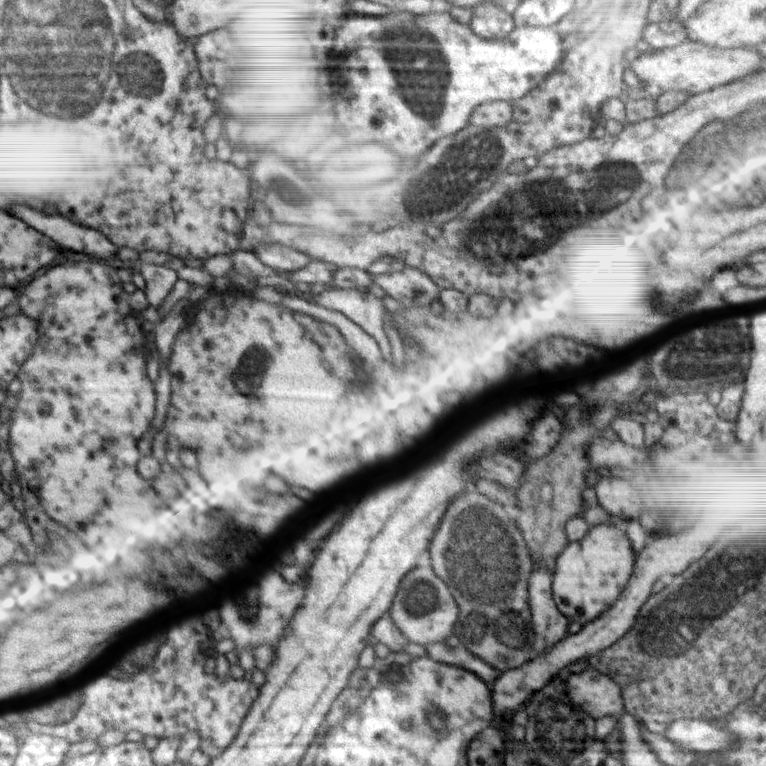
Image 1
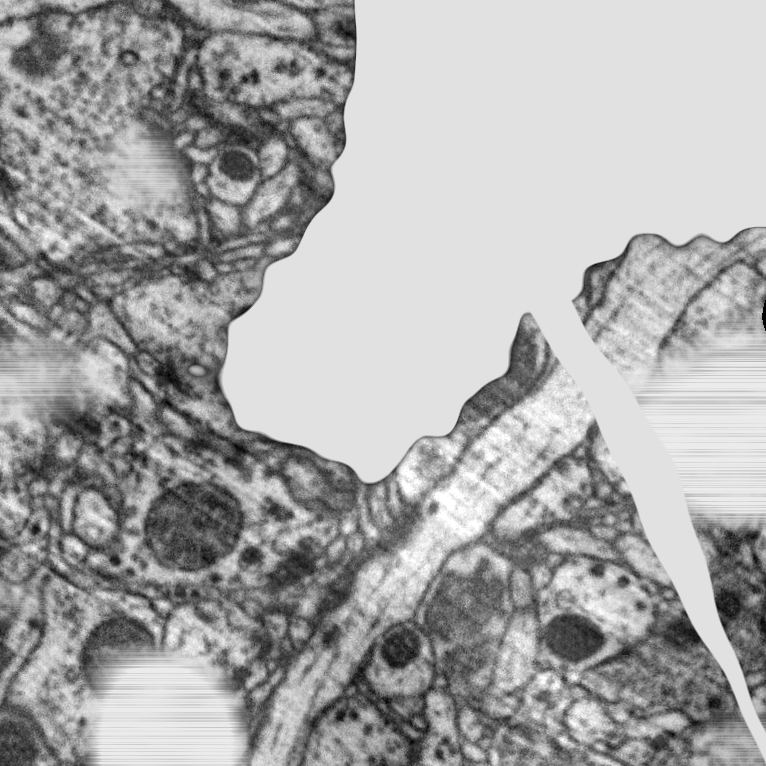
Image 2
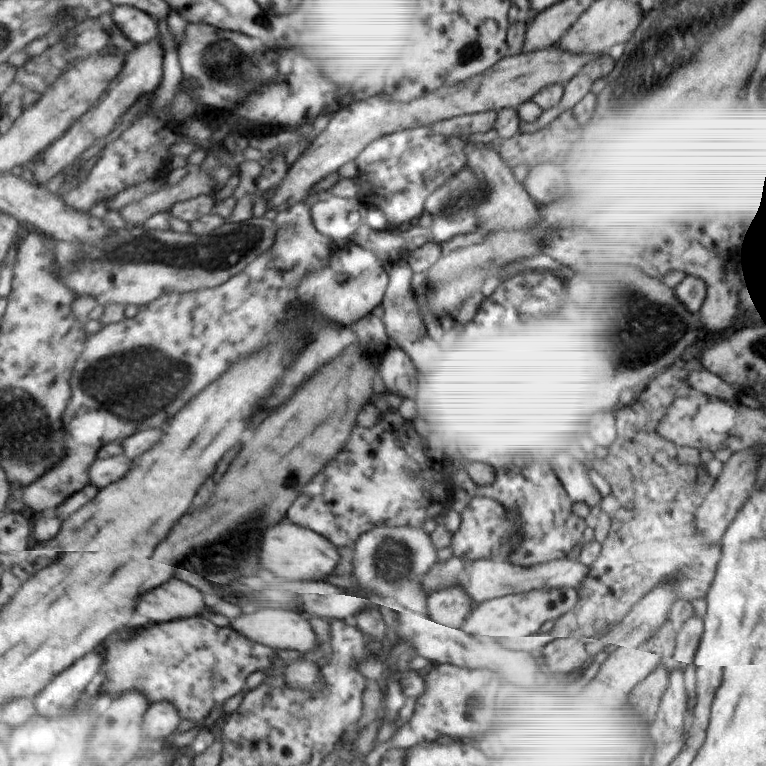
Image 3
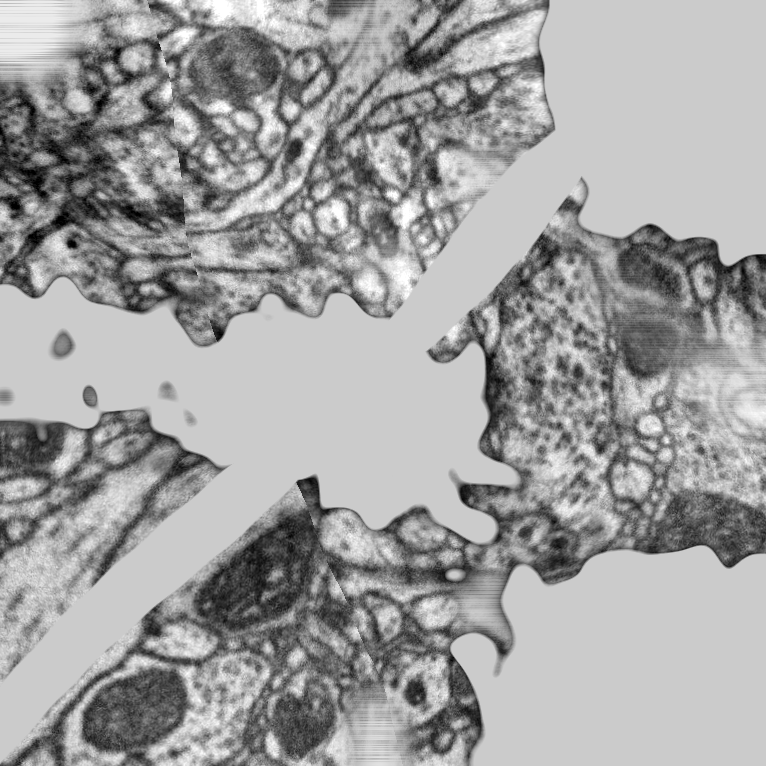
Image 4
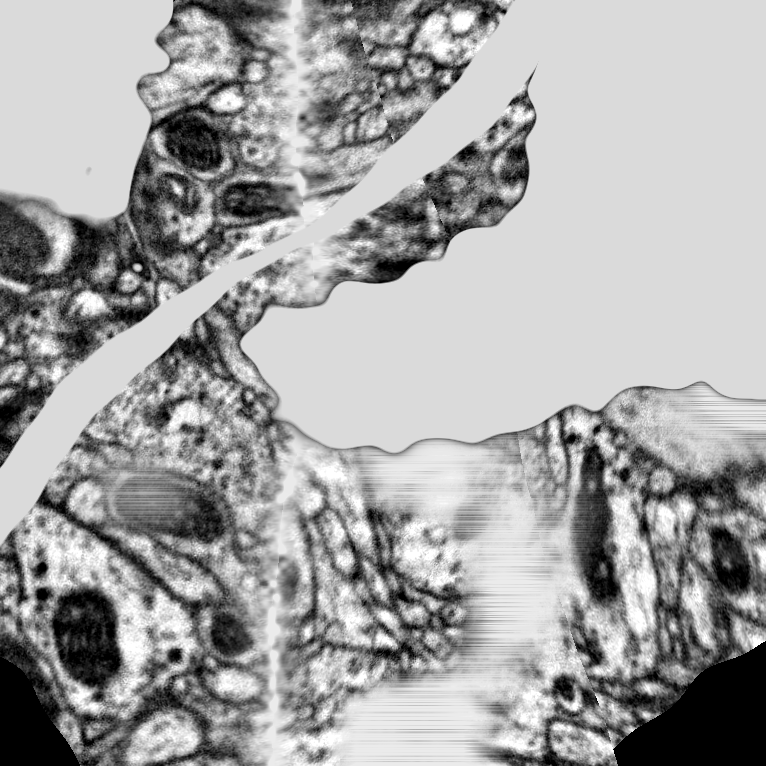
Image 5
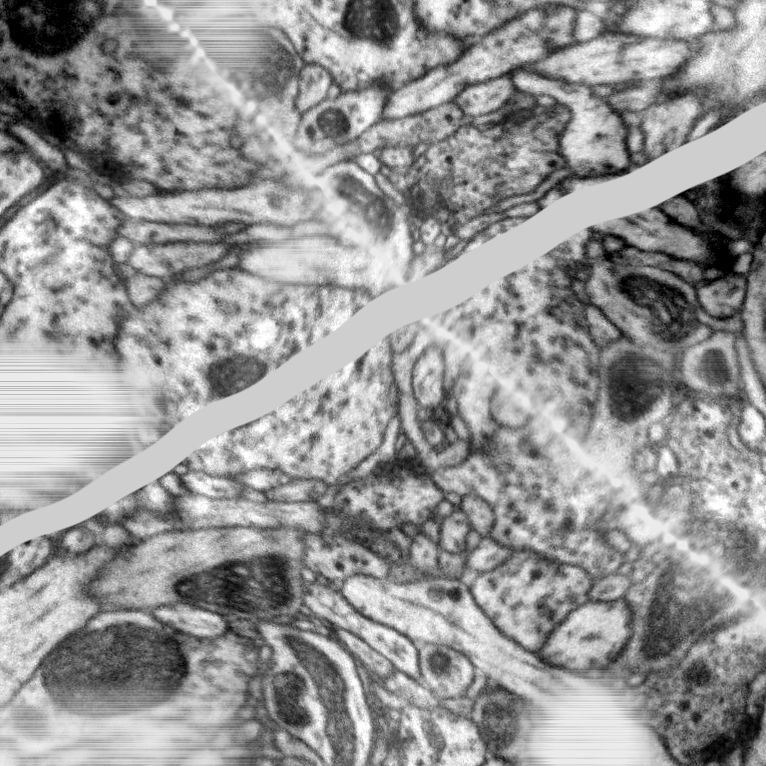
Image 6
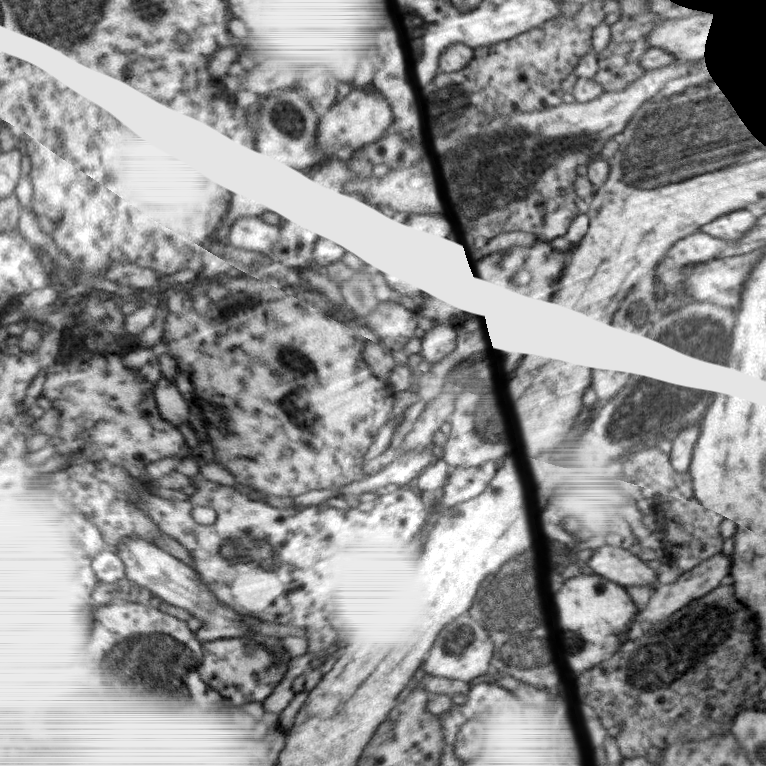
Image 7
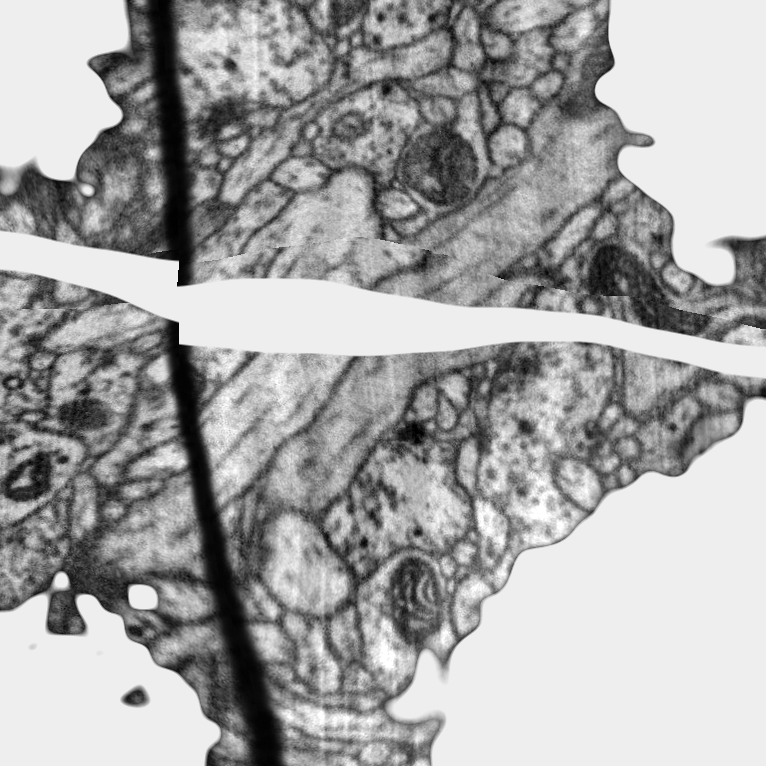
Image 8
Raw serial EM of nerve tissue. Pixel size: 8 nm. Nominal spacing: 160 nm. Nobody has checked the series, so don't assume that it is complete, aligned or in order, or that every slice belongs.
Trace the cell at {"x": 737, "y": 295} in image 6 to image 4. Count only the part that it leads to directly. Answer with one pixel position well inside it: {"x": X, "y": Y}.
{"x": 705, "y": 280}

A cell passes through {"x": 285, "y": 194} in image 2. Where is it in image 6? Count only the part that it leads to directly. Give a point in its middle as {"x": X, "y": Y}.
{"x": 524, "y": 40}

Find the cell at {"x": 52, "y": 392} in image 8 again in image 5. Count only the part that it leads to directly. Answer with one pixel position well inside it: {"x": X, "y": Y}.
{"x": 597, "y": 560}

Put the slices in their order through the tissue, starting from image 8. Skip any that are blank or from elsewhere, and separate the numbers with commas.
8, 3, 4, 6, 5, 1, 7, 2

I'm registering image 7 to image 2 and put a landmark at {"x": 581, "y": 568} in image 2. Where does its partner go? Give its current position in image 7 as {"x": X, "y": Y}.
{"x": 582, "y": 584}

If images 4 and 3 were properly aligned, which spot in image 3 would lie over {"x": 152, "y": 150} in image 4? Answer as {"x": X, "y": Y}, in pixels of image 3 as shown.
{"x": 138, "y": 116}

